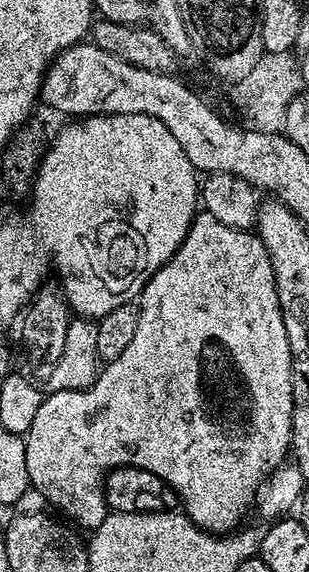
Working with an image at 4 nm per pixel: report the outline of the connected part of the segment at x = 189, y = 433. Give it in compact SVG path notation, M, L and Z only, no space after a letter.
M199 213L180 248L159 270L154 271L148 284L142 289L138 311L140 320L128 348L124 348L124 352L120 352L116 360L105 363L99 369L98 379L88 389L56 390L47 393L47 398L35 408L34 415L30 418L30 427L27 430L25 427L24 430L31 487L35 491L38 489L52 505L59 506L67 514L67 519L75 518L83 531L86 529L86 532L92 532L106 519L108 513L104 489L107 474L115 466L144 468L160 476L160 480L165 482L177 497L178 494L182 497L181 509L201 530L217 536L229 535L237 527L234 525L245 516L246 509L255 505L256 495L263 482L287 461L292 450L292 360L288 352L288 332L284 332L284 320L280 316L280 304L268 252L258 239L257 233L228 228L228 224L220 224L216 216Z

